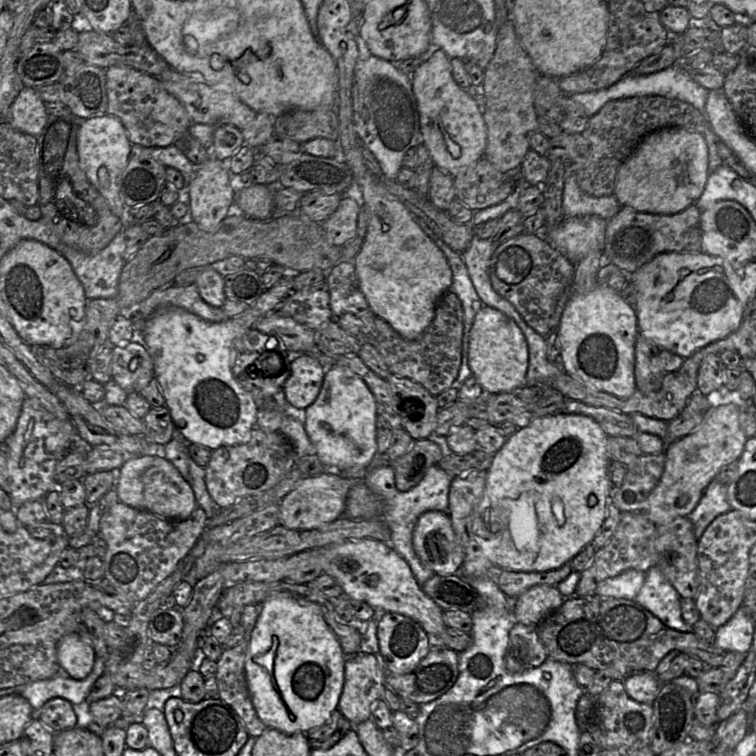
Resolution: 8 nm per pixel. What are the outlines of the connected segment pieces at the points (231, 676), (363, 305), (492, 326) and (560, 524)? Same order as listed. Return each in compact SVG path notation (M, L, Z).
M249 634L236 646L225 648L217 661L216 679L219 698L234 709L249 735L257 738L267 726L257 715L246 683L245 662L248 649Z
M341 260L326 274L326 283L330 294L330 308L334 319L338 319L345 313L352 313L358 318L364 312L369 311L369 304L362 293L356 275L356 269L352 261Z
M482 306L470 333L469 367L487 395L513 393L526 385L529 352L526 338L513 319L499 310Z
M562 412L538 417L528 426L518 428L508 437L504 445L492 458L491 466L486 471L486 493L488 494L493 510L478 513L478 507L474 513L473 532L485 557L497 570L510 570L516 572L546 572L558 569L572 559L588 544L592 543L599 528L604 522L611 502L609 495L608 471L610 455L608 452L608 438L602 427L591 417L578 414L564 414Z

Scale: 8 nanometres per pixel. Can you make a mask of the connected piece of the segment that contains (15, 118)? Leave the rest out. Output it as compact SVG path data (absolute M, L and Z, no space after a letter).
M24 86L12 103L7 120L18 130L38 137L47 124L49 114L37 88Z

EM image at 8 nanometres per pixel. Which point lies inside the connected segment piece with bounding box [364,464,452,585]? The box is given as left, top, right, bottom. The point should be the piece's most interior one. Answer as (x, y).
(402, 509)

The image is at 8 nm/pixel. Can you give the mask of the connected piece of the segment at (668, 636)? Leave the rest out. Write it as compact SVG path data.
M567 597L563 604L537 626L548 658L569 665L584 664L593 670L606 671L612 680L623 681L636 672L654 672L670 651L677 650L699 658L707 667L737 672L745 653L725 651L700 639L693 631L680 632L664 625L639 603L629 599L602 597Z

